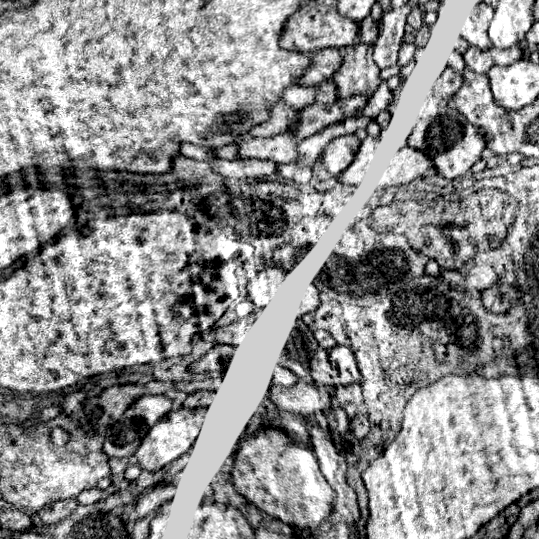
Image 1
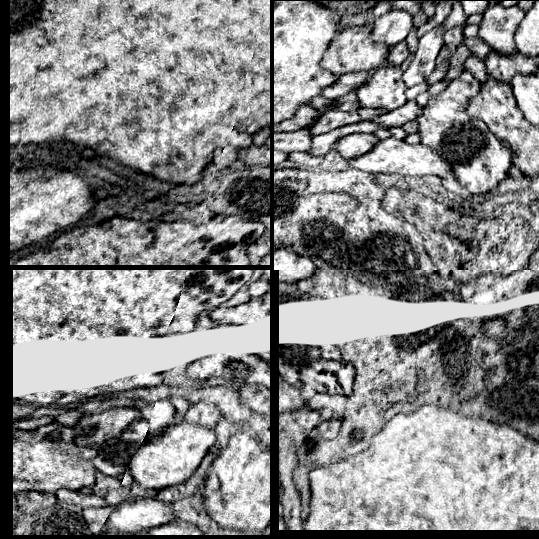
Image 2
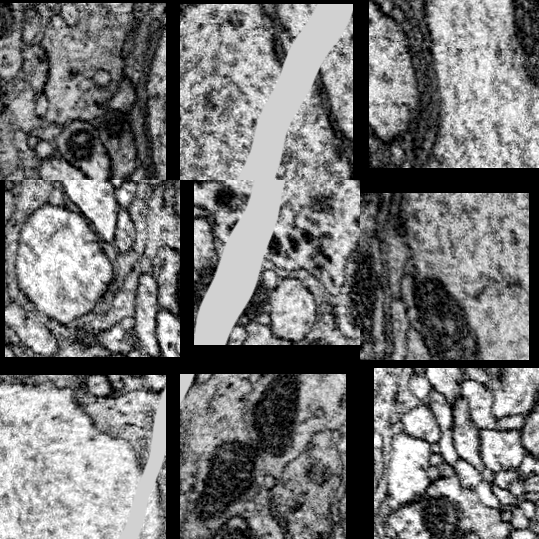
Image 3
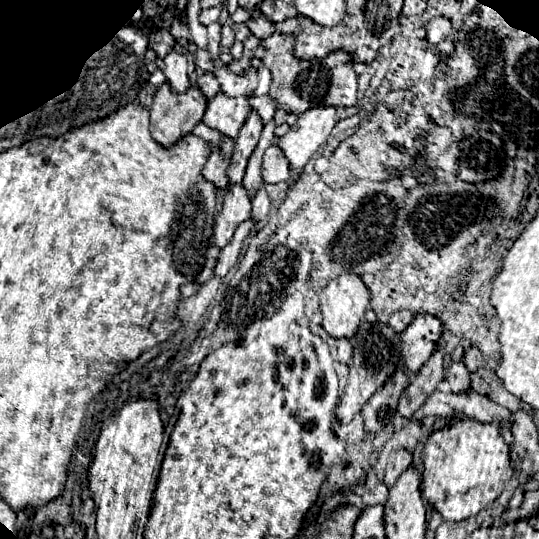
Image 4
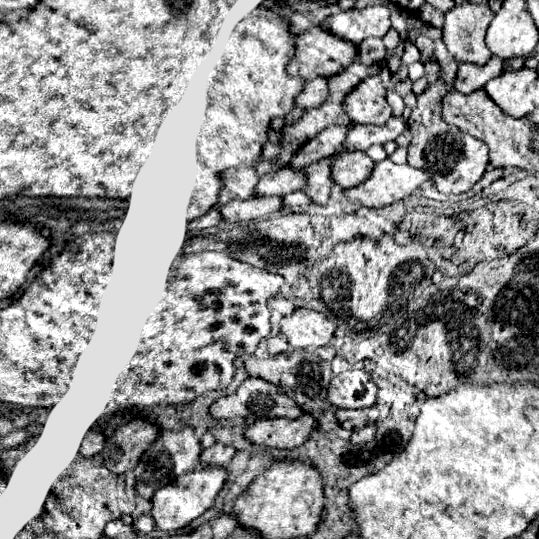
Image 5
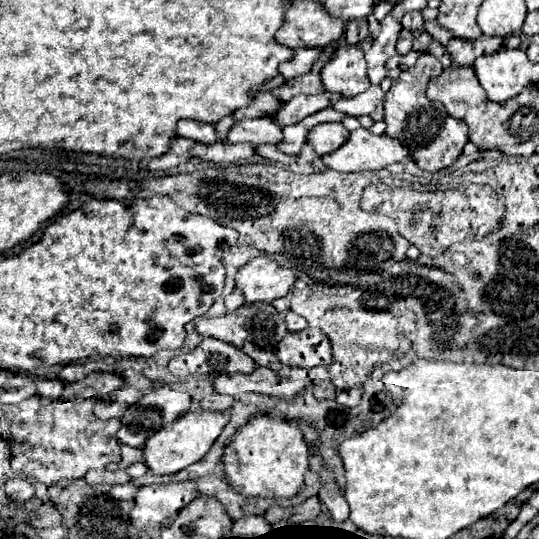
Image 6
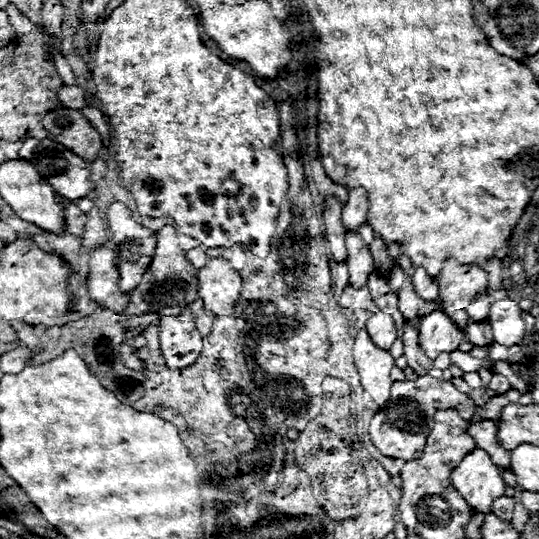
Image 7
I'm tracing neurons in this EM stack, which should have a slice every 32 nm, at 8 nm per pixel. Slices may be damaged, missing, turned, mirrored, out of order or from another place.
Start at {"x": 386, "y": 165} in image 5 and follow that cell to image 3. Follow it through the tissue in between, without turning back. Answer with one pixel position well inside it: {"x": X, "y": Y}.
{"x": 406, "y": 479}

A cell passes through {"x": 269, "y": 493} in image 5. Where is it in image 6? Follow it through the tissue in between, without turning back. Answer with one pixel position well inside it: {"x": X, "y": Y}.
{"x": 268, "y": 459}

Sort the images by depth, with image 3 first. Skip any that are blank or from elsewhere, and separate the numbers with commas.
3, 4, 1, 2, 6, 7, 5

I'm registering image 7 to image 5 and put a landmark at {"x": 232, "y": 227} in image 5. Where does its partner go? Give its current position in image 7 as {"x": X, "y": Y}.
{"x": 314, "y": 202}

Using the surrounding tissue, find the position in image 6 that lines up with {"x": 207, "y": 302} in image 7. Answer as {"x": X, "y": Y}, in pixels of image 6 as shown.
{"x": 279, "y": 294}

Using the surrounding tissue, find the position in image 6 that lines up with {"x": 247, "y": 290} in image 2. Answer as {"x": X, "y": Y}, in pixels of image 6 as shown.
{"x": 222, "y": 301}

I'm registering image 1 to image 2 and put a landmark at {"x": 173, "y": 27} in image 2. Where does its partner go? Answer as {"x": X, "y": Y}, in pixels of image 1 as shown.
{"x": 108, "y": 51}

